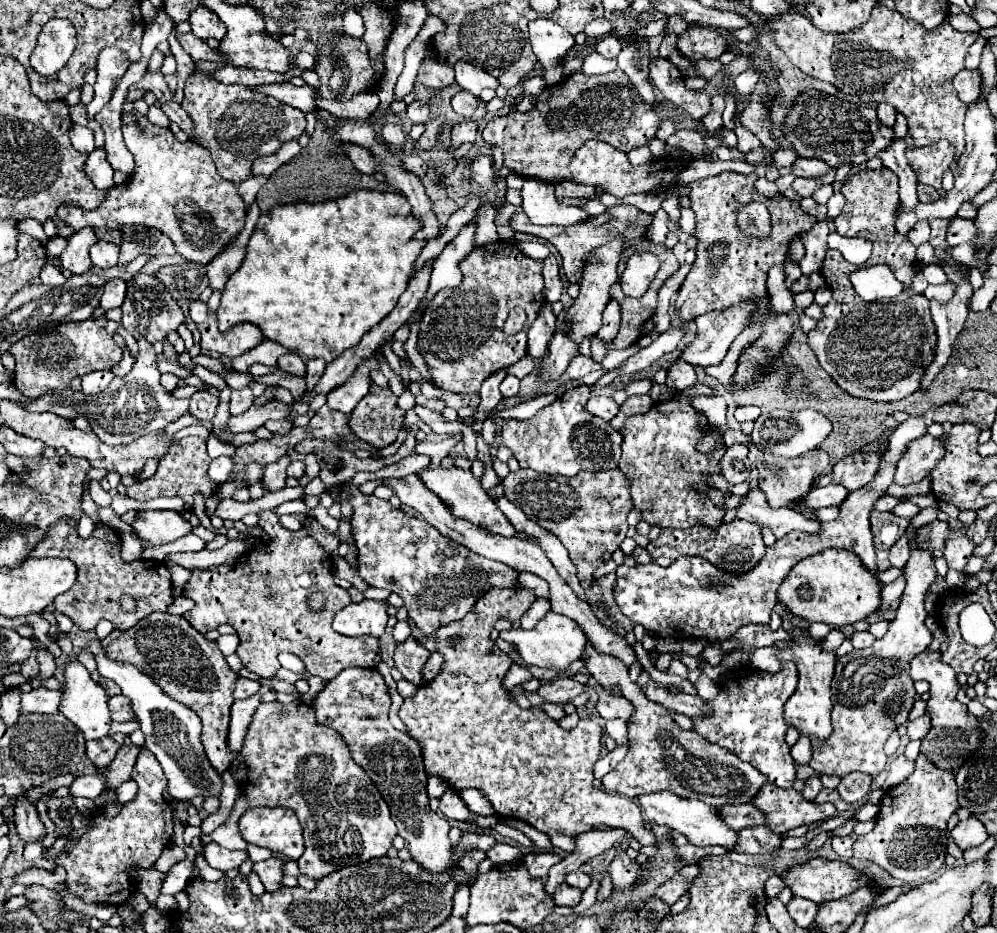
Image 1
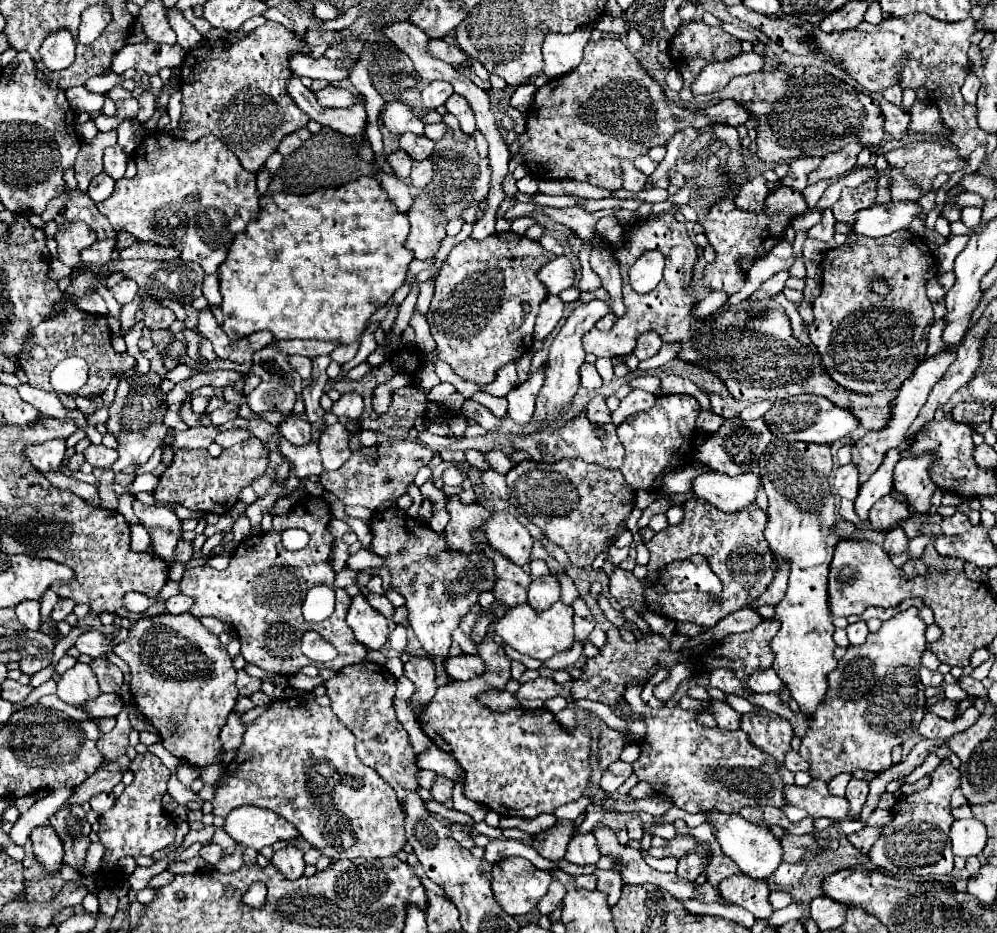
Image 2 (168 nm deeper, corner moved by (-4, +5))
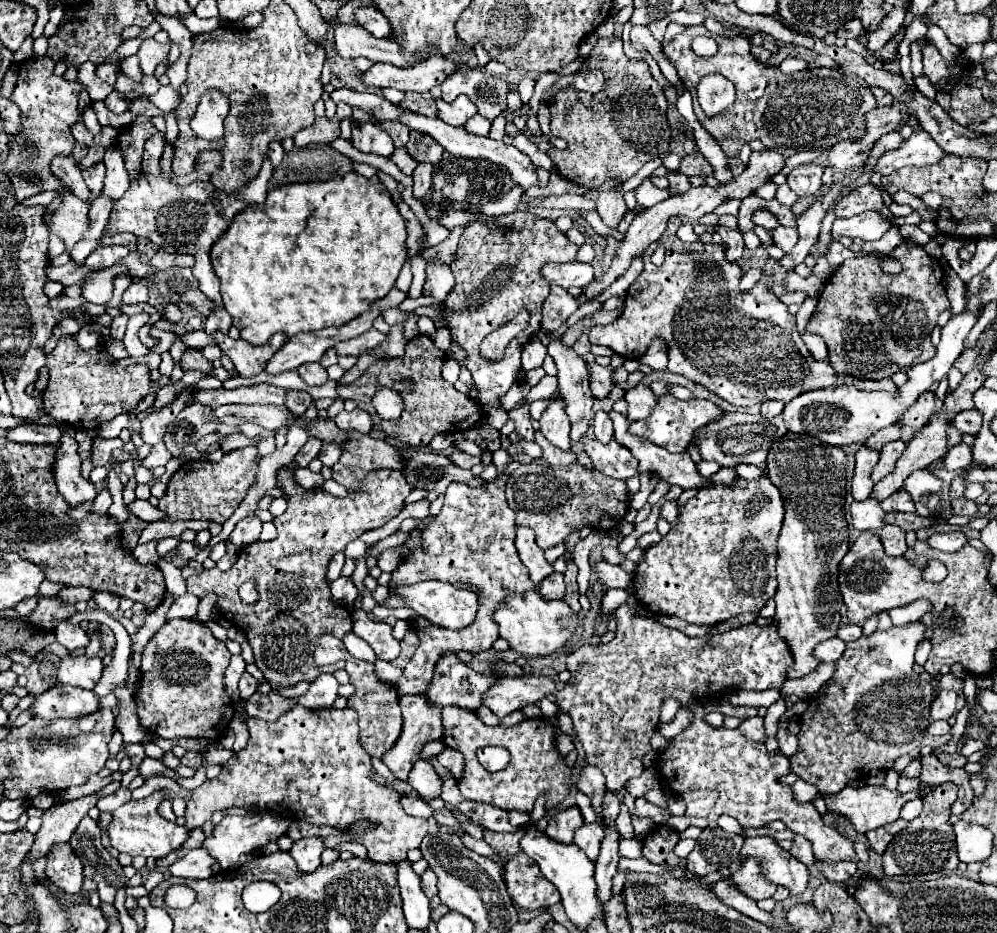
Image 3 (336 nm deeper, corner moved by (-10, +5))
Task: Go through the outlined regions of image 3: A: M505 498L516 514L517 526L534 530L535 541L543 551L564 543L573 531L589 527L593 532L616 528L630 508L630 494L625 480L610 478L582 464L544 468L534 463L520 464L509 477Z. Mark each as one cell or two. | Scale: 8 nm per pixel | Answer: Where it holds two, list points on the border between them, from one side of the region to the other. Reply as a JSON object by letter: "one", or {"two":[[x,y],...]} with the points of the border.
{"A":"one"}

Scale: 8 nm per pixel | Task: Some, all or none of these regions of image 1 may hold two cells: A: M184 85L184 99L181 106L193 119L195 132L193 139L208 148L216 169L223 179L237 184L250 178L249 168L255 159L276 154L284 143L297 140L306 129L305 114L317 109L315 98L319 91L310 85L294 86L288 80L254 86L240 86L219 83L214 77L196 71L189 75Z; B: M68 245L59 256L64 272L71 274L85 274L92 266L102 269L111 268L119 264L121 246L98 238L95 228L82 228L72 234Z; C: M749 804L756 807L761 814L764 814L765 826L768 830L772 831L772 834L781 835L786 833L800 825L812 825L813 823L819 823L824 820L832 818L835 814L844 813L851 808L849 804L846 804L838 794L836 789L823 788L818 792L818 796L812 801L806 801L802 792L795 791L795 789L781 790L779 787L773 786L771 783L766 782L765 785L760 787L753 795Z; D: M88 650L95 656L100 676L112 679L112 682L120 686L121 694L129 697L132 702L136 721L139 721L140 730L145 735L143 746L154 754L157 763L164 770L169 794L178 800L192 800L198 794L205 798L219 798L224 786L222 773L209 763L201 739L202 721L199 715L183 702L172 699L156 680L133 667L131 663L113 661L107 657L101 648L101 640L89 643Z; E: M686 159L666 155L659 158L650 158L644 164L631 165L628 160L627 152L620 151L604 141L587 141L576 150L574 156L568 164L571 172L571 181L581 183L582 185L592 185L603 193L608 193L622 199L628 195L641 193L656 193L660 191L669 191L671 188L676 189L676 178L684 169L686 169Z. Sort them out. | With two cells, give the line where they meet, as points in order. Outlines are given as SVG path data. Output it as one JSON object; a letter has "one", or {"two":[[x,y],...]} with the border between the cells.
{"A":{"two":[[251,88],[258,93],[275,97],[305,113]]},"B":{"two":[[99,240],[88,250],[93,265]]},"C":{"two":[[814,802],[818,804],[830,803],[837,813]]},"D":"one","E":"one"}

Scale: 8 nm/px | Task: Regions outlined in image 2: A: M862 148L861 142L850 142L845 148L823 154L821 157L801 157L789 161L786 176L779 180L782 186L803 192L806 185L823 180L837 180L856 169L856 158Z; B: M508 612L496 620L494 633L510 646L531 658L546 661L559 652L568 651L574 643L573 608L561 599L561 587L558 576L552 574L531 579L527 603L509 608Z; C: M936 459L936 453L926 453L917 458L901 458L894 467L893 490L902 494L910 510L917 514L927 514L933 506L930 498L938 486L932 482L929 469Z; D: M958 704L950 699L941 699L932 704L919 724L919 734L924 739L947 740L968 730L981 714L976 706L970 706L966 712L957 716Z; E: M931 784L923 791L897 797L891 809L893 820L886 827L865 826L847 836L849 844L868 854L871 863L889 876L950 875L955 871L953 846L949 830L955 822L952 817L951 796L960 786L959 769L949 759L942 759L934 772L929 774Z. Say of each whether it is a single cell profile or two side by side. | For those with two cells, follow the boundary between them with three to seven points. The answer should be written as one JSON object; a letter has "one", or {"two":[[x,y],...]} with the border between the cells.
{"A":{"two":[[821,157],[820,163],[807,176],[807,184]]},"B":{"two":[[560,599],[545,609],[535,609],[529,603],[526,603]]},"C":"one","D":{"two":[[927,711],[945,719],[952,719],[957,716]]},"E":{"two":[[883,827],[882,832],[876,838],[868,854]]}}

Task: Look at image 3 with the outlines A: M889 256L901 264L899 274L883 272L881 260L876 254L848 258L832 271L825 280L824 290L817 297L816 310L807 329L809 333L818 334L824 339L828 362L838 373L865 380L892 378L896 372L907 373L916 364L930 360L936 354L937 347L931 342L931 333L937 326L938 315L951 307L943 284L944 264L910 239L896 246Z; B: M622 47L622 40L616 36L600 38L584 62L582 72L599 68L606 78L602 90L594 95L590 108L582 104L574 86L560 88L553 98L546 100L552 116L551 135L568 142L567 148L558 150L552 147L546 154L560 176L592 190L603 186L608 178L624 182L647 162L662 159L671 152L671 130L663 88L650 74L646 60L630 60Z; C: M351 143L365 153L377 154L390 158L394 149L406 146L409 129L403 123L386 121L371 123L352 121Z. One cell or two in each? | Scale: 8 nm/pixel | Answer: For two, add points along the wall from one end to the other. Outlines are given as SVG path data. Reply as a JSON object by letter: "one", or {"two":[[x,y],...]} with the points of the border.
{"A":"one","B":"one","C":{"two":[[375,123],[387,133],[395,148]]}}

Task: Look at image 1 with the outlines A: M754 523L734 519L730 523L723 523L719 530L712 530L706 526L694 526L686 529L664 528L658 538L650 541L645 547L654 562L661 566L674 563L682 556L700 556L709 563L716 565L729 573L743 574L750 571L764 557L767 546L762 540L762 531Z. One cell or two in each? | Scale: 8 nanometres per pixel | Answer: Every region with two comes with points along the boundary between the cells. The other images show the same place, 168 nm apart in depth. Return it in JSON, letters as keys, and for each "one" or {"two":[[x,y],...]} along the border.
{"A":"one"}

